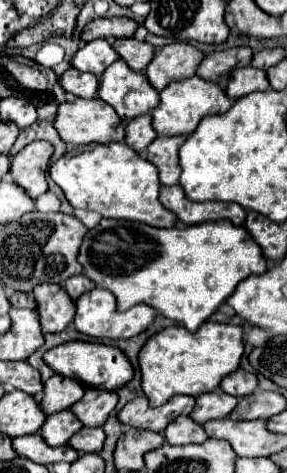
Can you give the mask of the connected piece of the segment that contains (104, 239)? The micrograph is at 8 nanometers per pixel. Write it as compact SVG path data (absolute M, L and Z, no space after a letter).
M104 218L96 228L86 232L78 252L78 262L96 286L110 290L116 296L120 312L136 304L146 304L162 316L180 322L190 332L196 332L198 326L216 312L216 308L236 290L238 282L252 274L258 276L266 272L266 260L252 236L242 226L232 226L224 220L202 222L200 226L186 228L152 228L146 224L128 224Z

